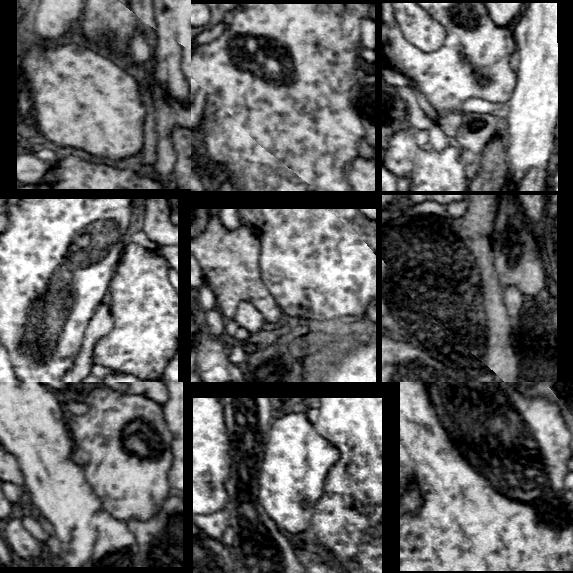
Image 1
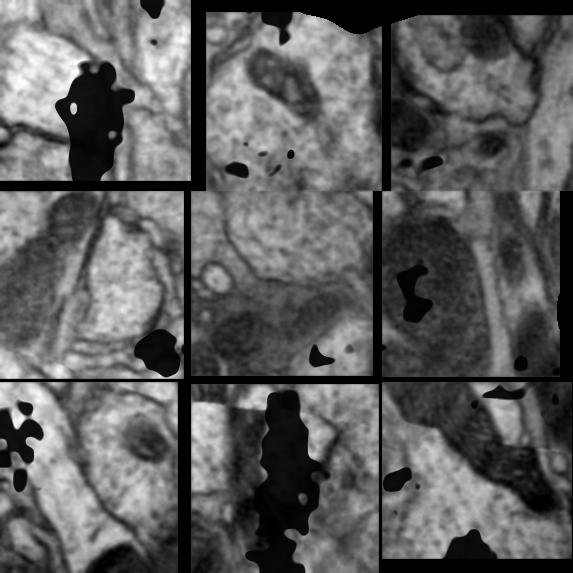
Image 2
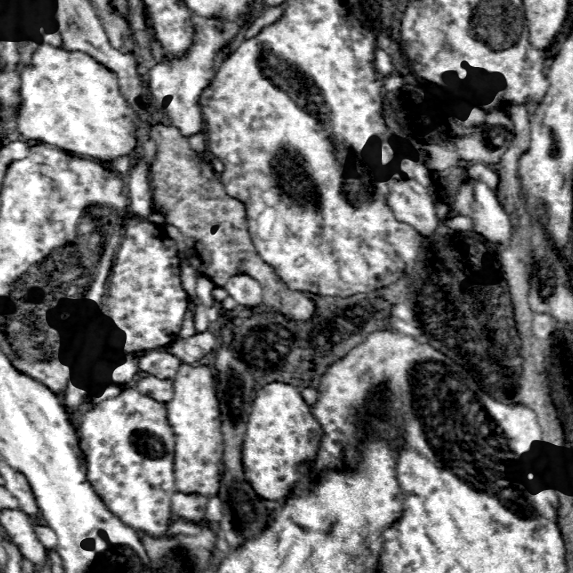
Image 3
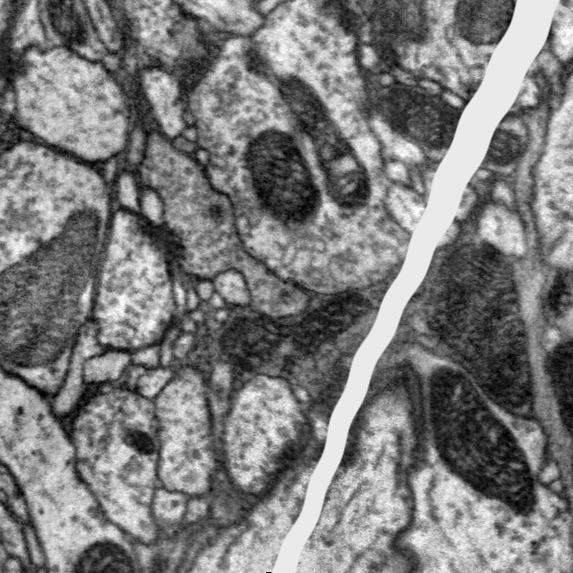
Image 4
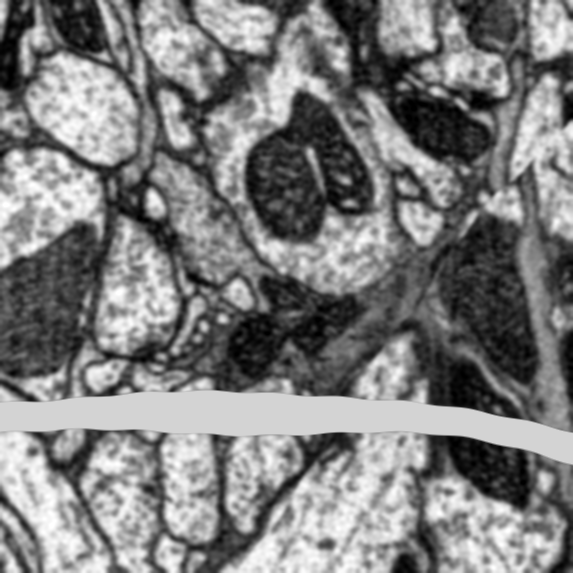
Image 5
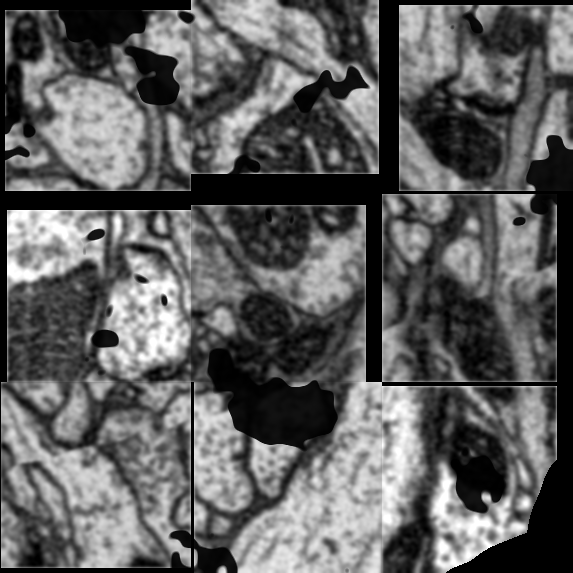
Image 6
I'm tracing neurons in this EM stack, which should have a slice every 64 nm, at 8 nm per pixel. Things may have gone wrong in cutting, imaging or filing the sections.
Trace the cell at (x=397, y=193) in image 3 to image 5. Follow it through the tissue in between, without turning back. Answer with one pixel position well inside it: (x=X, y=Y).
(x=424, y=225)

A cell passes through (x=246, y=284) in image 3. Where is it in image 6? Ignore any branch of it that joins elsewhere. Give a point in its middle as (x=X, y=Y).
(x=222, y=320)

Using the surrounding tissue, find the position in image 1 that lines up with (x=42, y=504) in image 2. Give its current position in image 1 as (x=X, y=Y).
(x=43, y=506)

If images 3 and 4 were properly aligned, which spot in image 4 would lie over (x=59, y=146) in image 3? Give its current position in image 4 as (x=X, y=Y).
(x=46, y=140)

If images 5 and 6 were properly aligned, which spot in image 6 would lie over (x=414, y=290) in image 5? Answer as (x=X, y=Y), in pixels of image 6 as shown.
(x=397, y=299)

